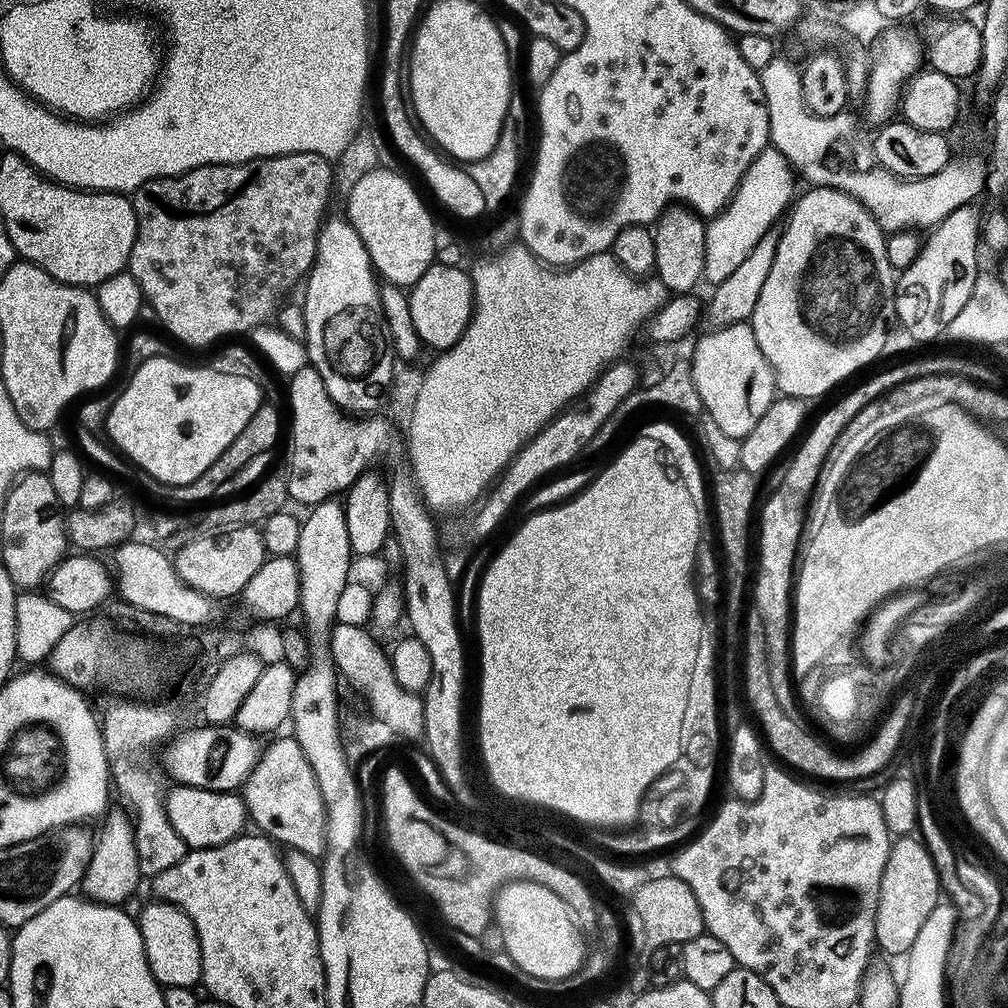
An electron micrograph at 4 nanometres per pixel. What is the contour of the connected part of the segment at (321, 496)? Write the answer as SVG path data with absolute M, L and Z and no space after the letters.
M310 366L298 370L290 376L288 384L288 404L292 407L292 445L288 448L288 494L293 501L315 506L329 498L335 492L343 493L352 487L357 476L361 475L362 465L356 460L356 428L344 428L340 419L345 415L330 398L318 370Z

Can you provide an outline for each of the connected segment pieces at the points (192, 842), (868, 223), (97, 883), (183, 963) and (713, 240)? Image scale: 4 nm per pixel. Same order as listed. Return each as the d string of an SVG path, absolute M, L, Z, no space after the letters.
M179 785L164 798L164 805L168 812L171 825L182 838L187 849L217 848L227 844L245 831L248 824L248 813L241 795L231 792L215 792L207 787Z
M812 186L804 197L797 199L791 205L787 213L788 225L780 232L778 250L774 254L774 266L770 266L770 274L766 283L762 285L762 294L758 294L758 302L752 311L751 325L754 330L754 338L758 338L758 346L766 358L766 362L772 367L772 373L777 381L784 380L812 380L812 392L816 396L824 396L831 388L836 388L847 376L855 374L859 368L872 364L884 352L888 344L888 323L896 320L896 277L897 269L890 266L890 258L886 254L888 245L886 233L880 228L878 222L862 205L848 193L844 193L834 187Z
M114 804L105 813L102 820L104 824L95 835L91 860L80 883L81 891L84 890L83 895L96 903L123 905L142 879L140 859L137 856L137 847L134 846L134 822L131 813L124 806L123 808Z
M151 902L138 915L142 942L146 950L146 958L150 962L150 970L154 978L165 989L183 988L192 990L195 984L201 983L202 954L198 934L194 930L194 922L180 908L163 902Z
M773 146L759 152L746 170L742 182L736 187L732 201L725 206L719 216L713 216L706 224L706 254L704 255L704 280L709 285L721 284L739 264L746 254L758 246L762 234L773 231L776 219L783 217L793 203L792 178L794 171L788 160Z

